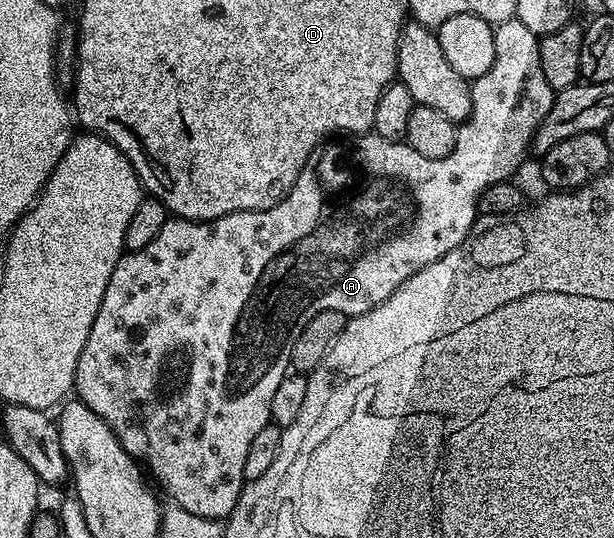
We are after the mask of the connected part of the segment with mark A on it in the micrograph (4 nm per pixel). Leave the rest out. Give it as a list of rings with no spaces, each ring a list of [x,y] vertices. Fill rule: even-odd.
[[[515,18],[495,25],[494,66],[490,66],[490,70],[486,70],[486,74],[482,74],[482,78],[471,81],[470,87],[472,90],[472,109],[470,110],[468,119],[457,127],[454,150],[450,154],[446,154],[446,158],[427,160],[426,158],[422,158],[422,154],[411,151],[407,143],[384,140],[382,137],[375,134],[356,134],[351,138],[332,138],[321,144],[316,151],[310,154],[306,166],[298,174],[298,178],[294,182],[294,186],[288,191],[288,195],[278,201],[273,208],[258,210],[257,212],[235,212],[234,214],[226,214],[217,220],[181,220],[179,218],[169,218],[162,226],[162,230],[158,230],[158,238],[154,238],[154,242],[150,242],[150,246],[146,246],[141,252],[125,251],[124,255],[121,256],[118,266],[114,266],[114,274],[110,274],[110,282],[106,286],[106,294],[102,294],[102,306],[98,306],[98,318],[94,318],[94,326],[90,326],[90,338],[86,338],[86,346],[82,346],[82,354],[78,358],[78,366],[76,367],[74,392],[83,404],[90,406],[90,410],[94,410],[94,414],[98,414],[98,418],[102,418],[102,422],[106,422],[106,426],[112,428],[112,432],[118,438],[118,442],[122,442],[124,449],[126,449],[137,462],[146,466],[151,479],[155,481],[158,488],[158,483],[160,483],[161,489],[159,488],[159,491],[161,493],[164,491],[165,494],[169,496],[167,499],[171,501],[171,503],[178,505],[182,510],[190,510],[190,514],[198,514],[198,518],[206,518],[207,520],[215,520],[217,522],[227,521],[246,483],[244,471],[246,470],[246,454],[250,451],[250,442],[254,442],[254,437],[262,431],[262,426],[266,426],[271,421],[270,401],[274,399],[274,390],[278,390],[278,382],[282,382],[282,378],[289,371],[290,350],[294,346],[298,334],[302,334],[302,326],[306,326],[306,322],[310,322],[310,318],[314,318],[314,314],[322,314],[322,310],[338,310],[343,316],[351,318],[358,314],[366,314],[366,310],[374,310],[374,306],[386,302],[386,298],[390,298],[394,294],[394,290],[398,290],[398,286],[402,286],[402,282],[409,280],[415,272],[421,272],[426,266],[438,262],[443,256],[450,254],[450,250],[454,250],[458,245],[463,244],[465,238],[468,237],[468,231],[470,231],[472,225],[475,224],[478,219],[481,194],[490,186],[494,186],[503,180],[512,180],[513,177],[515,177],[514,174],[519,170],[520,163],[524,160],[524,155],[529,155],[532,147],[532,139],[538,130],[538,126],[542,120],[546,118],[546,114],[550,114],[552,101],[554,99],[554,89],[550,86],[550,82],[546,82],[546,74],[542,74],[540,37],[535,36],[527,26],[522,26],[522,22]]]

